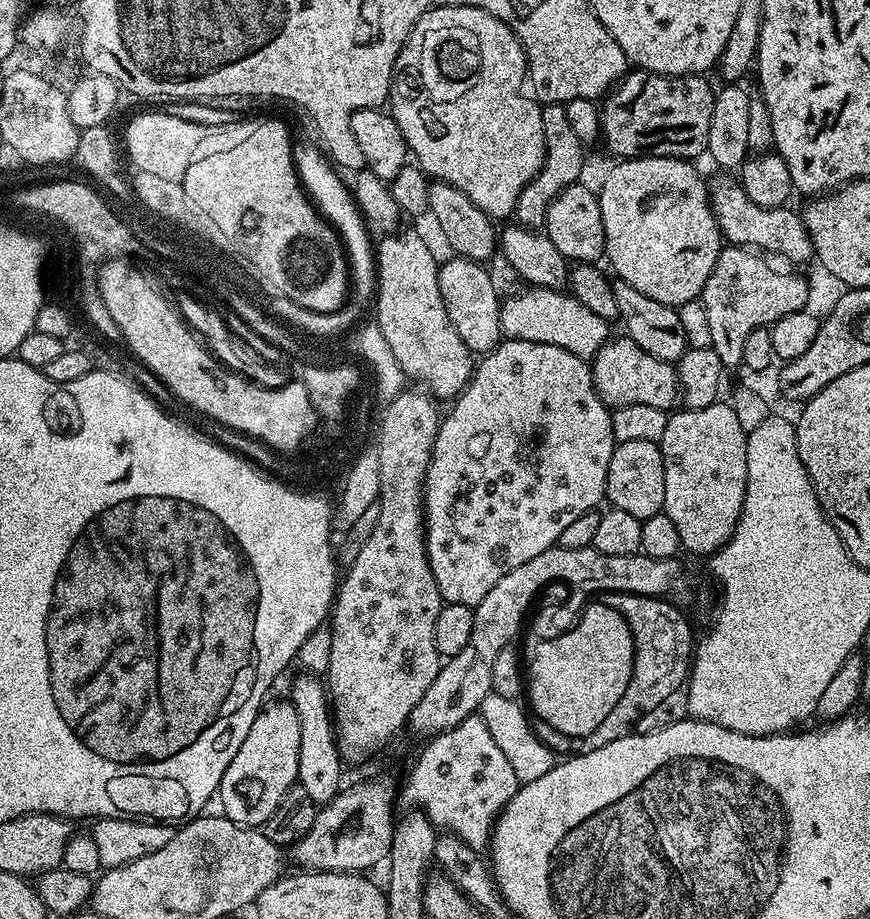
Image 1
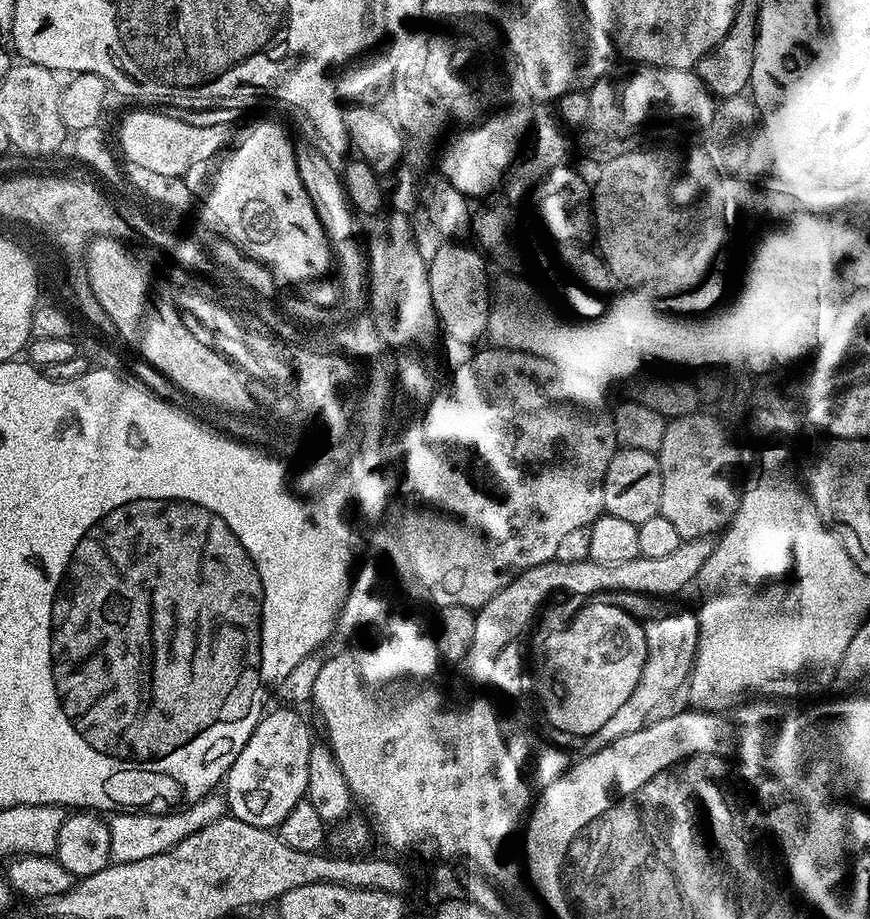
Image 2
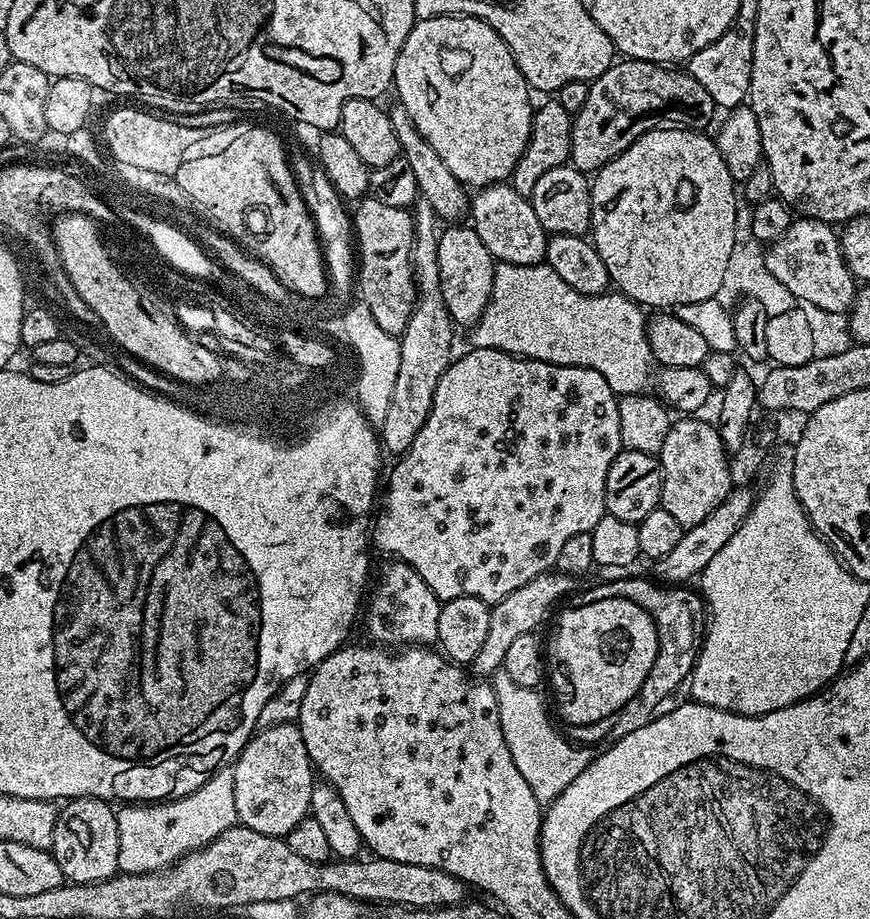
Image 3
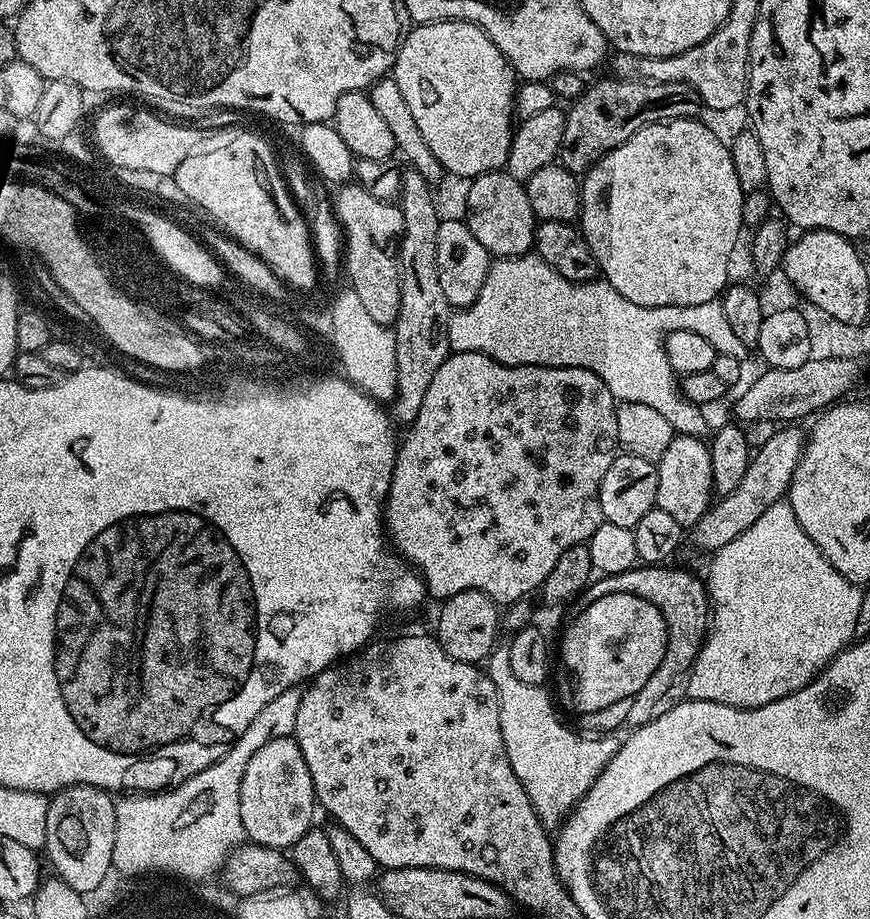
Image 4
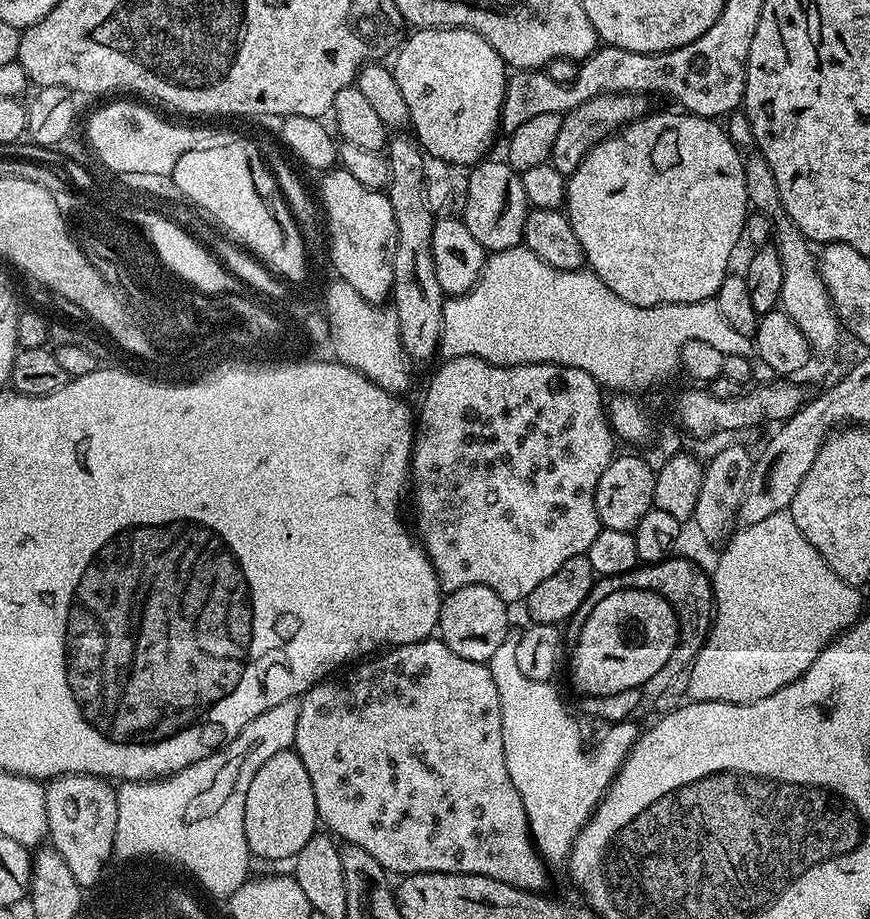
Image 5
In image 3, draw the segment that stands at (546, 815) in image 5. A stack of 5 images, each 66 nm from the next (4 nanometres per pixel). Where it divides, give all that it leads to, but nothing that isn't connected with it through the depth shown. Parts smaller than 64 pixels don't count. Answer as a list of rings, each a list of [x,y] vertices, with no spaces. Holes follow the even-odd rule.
[[[503,670],[496,673],[490,680],[492,689],[496,691],[498,698],[498,710],[502,730],[508,738],[510,754],[526,782],[530,782],[530,790],[534,790],[537,800],[551,802],[586,770],[590,763],[589,749],[577,746],[571,739],[563,738],[552,729],[548,721],[548,712],[540,701],[540,692],[535,688],[523,688],[514,682],[510,682],[510,674]]]

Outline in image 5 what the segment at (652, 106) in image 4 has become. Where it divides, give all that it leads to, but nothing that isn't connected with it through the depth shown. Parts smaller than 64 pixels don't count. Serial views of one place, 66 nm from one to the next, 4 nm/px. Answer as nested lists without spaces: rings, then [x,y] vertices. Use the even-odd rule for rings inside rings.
[[[638,92],[598,94],[582,102],[582,106],[564,113],[560,118],[558,138],[554,138],[550,157],[554,170],[558,170],[558,174],[562,174],[565,178],[572,176],[574,170],[578,170],[582,158],[586,158],[586,154],[599,140],[613,135],[617,130],[631,124],[633,120],[641,120],[644,116],[649,115],[648,100],[647,95]]]

